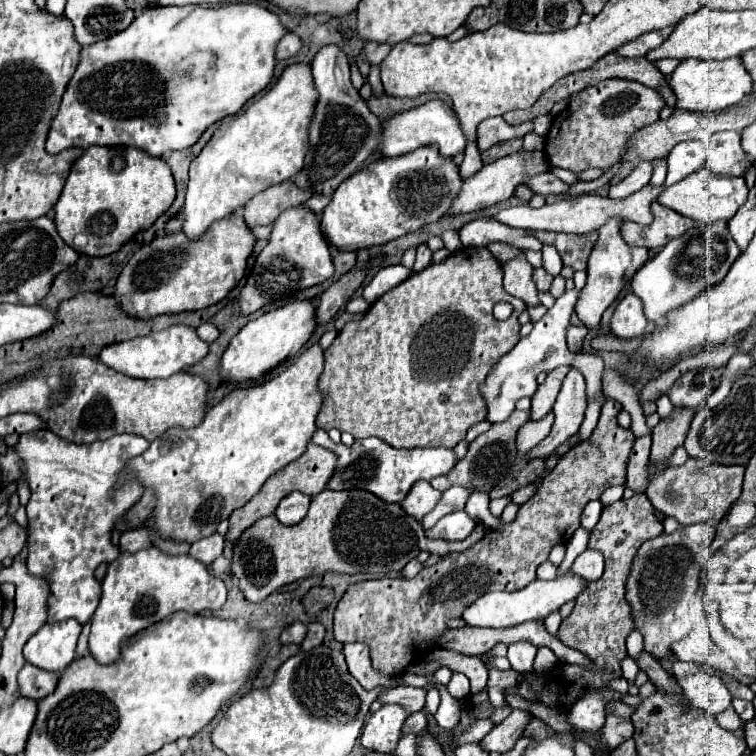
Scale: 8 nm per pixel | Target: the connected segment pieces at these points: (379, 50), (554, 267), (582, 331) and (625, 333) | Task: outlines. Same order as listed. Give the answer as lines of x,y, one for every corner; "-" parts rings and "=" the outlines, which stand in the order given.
367,43
365,45
365,55
367,55
367,61
369,61
369,65
379,65
385,57
387,57
387,53
391,51
391,47
389,45
385,45
385,43
=
545,245
543,247
543,269
551,275
551,277
557,277
559,271
561,271
563,263
561,263
561,257
559,257
559,251
=
569,325
569,331
567,331
567,343
569,343
569,349
573,353
579,353
579,347
583,343
587,335
587,329
583,325
=
627,293
619,301
619,305
613,313
613,319
611,319
613,335
629,339
629,337
637,337
637,335
645,333
645,327
647,327
647,319
643,315
641,299
633,293

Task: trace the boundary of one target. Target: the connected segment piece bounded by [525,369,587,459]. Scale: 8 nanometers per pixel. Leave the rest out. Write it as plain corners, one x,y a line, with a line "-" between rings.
571,369
563,381
563,387
559,391
559,397
555,401
553,413
555,413
555,423
551,433
537,445
533,447
525,457
549,457
557,445
567,441
571,435
577,433
579,425
583,423
585,417
585,379
577,369

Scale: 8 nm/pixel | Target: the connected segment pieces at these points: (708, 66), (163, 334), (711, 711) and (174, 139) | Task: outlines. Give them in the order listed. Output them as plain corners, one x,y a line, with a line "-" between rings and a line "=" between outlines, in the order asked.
733,57
727,61
701,61
701,59
685,59
677,65
677,69
669,77
669,87
673,89
677,109
683,111
717,111
729,105
739,103
751,91
751,77
743,67
741,57
=
173,325
163,331
153,331
145,337
135,337
131,341
121,341
105,347
105,351
99,353
99,361
117,373
123,373
127,377
139,377
139,379
165,379
173,373
179,373
183,369
189,369
191,365
199,363
209,351
209,345
201,341
193,327
185,325
=
695,673
685,679
677,679
685,697
707,715
717,715
731,705
731,693
719,675
711,673
=
257,3
145,9
125,31
83,47
81,63
51,123
45,151
57,155
69,147
133,145
153,157
161,157
175,149
187,149
209,125
235,115
251,97
271,83
275,45
285,33
287,29
279,23
279,17

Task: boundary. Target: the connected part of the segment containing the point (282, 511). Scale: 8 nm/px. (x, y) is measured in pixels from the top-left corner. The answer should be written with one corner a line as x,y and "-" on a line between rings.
297,491
289,493
285,499
281,499
275,511
275,517
283,525
297,525
307,515
309,503
311,503
311,497
307,497
305,493
297,493

